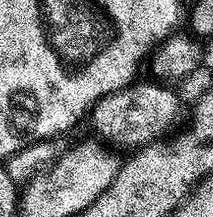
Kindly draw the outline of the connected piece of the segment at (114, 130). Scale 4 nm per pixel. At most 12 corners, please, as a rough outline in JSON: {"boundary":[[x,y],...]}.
{"boundary":[[137,80],[97,100],[93,128],[139,148],[176,116],[178,94]]}

